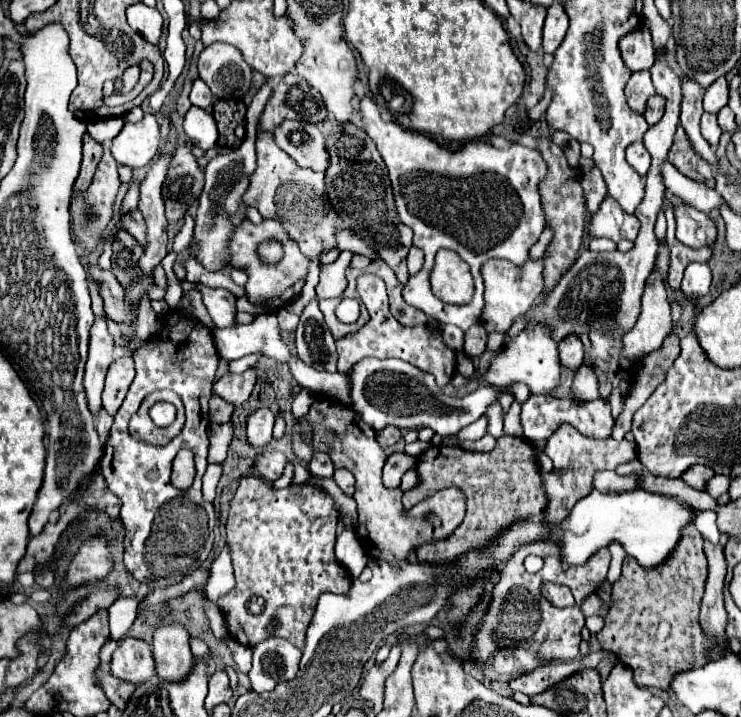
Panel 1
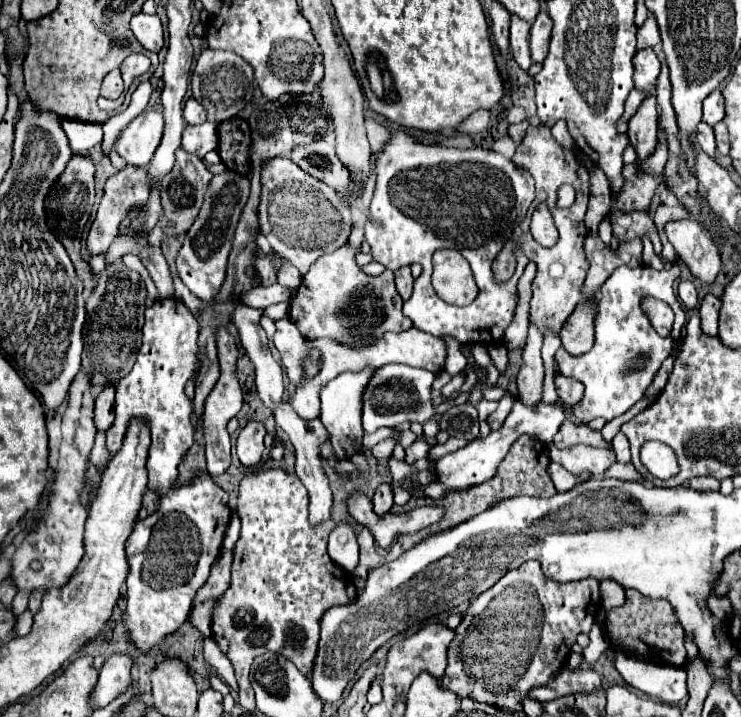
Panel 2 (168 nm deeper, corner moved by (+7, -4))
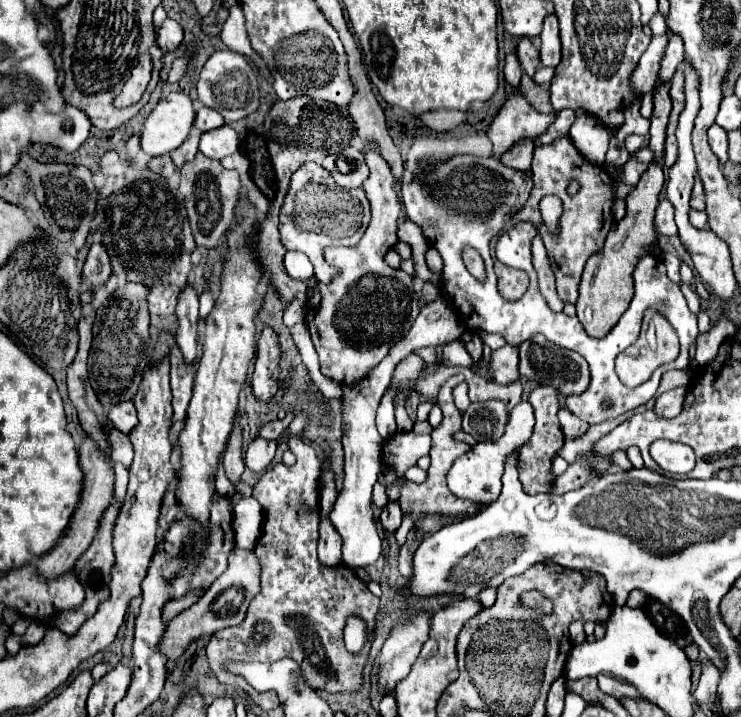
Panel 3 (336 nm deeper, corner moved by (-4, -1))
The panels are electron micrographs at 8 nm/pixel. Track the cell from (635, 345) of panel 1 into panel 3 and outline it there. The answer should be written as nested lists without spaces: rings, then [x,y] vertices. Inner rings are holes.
[[[662,193],[660,203],[656,207],[656,231],[658,235],[666,235],[666,237],[674,237],[676,235],[676,223],[674,223],[674,207],[672,203],[666,199],[666,195]]]

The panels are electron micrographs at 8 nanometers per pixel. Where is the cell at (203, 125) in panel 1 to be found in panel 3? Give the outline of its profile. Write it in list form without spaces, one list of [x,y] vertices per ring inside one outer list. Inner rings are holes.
[[[230,125],[208,131],[200,139],[200,151],[212,159],[222,159],[226,155],[234,155],[238,151],[238,145],[240,145],[238,135]]]

